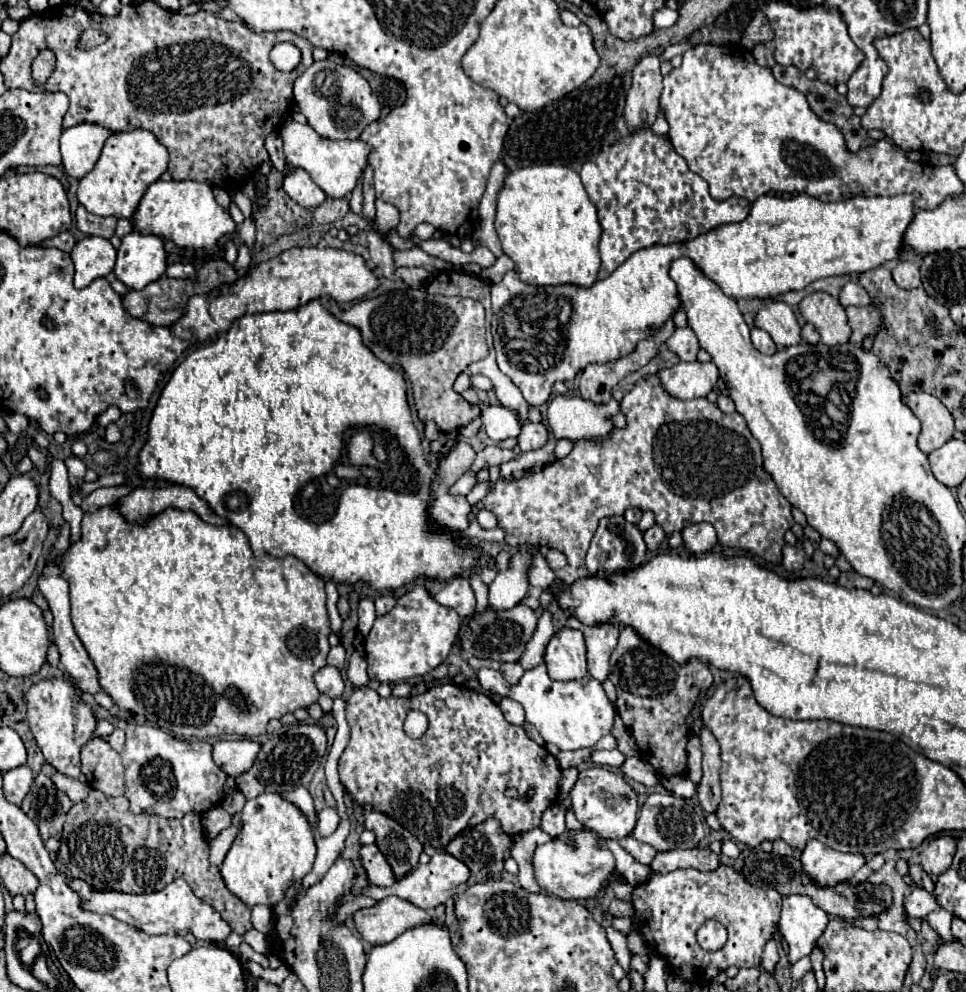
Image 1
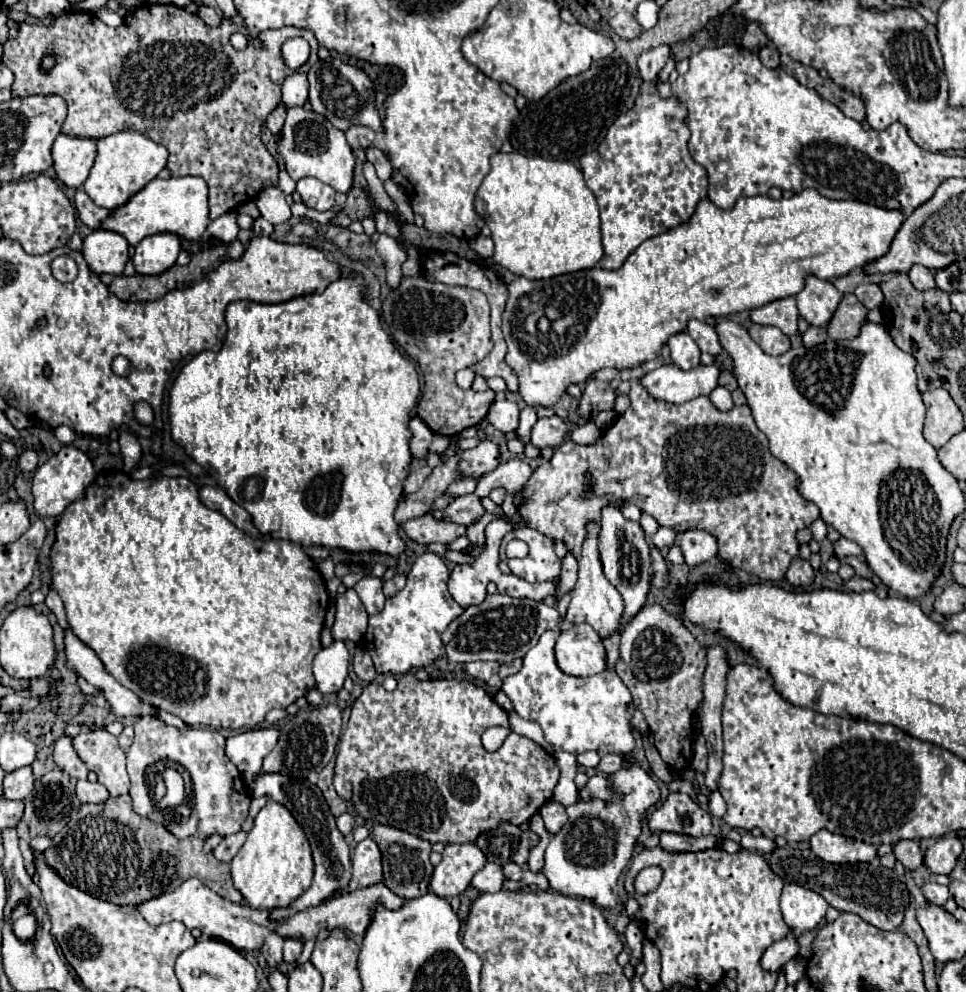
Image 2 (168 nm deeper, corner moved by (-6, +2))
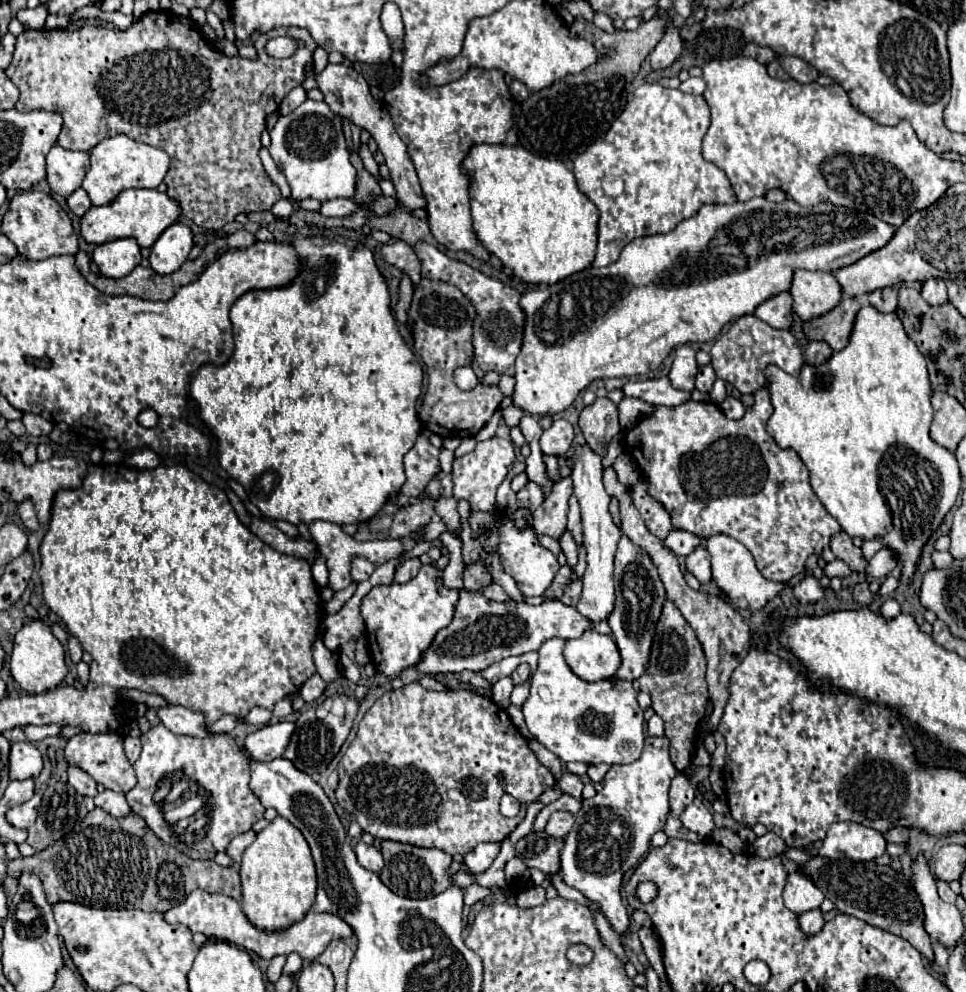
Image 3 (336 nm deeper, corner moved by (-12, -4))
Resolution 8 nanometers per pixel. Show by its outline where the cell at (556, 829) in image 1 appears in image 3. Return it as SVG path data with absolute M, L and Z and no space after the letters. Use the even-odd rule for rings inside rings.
M554 812L546 824L546 834L554 838L566 838L574 826L574 816L570 812Z

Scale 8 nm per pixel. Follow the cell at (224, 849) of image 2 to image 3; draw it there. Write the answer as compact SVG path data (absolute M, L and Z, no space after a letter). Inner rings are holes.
M248 830L248 832L244 832L244 834L236 836L236 838L230 842L228 850L226 850L226 852L228 852L228 856L230 856L236 864L240 864L244 850L254 842L254 838L256 838L256 832L254 832L254 830Z

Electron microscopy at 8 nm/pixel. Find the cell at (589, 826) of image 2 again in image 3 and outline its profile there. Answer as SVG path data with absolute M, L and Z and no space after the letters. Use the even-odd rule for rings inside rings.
M646 736L640 760L626 766L612 766L604 776L604 788L596 792L594 798L582 800L582 810L576 814L574 828L566 836L566 844L560 852L562 880L596 902L618 934L624 934L630 926L620 896L622 876L648 852L652 836L664 830L670 812L668 790L678 770L672 766L668 746L666 736Z

